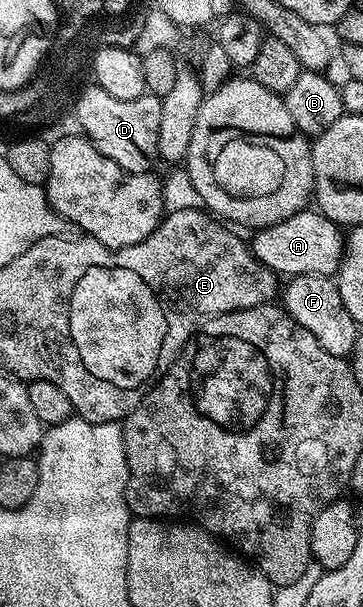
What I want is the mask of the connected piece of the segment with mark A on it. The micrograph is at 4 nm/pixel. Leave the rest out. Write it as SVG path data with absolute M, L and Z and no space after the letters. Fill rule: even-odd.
M308 208L299 214L289 216L289 220L281 220L281 224L256 229L254 234L255 239L250 239L249 245L255 259L280 276L297 274L331 276L338 271L339 261L343 259L344 231L315 208Z

